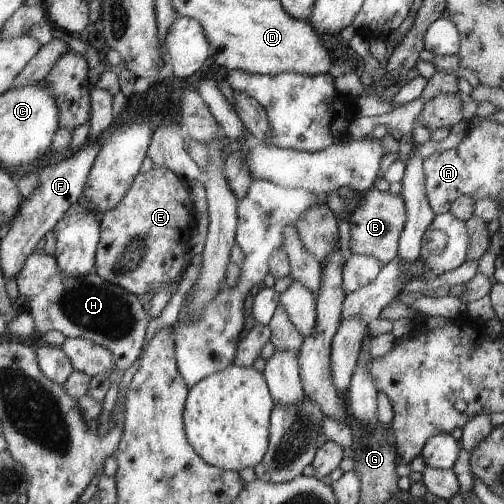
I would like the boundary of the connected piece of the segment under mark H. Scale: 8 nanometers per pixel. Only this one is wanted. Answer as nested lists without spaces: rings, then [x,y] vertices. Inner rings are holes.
[[[44,250],[42,253],[34,251],[14,280],[18,285],[19,294],[24,294],[28,300],[27,311],[35,320],[35,330],[38,334],[44,335],[48,330],[59,330],[66,339],[80,337],[106,347],[113,351],[116,358],[113,371],[117,369],[125,371],[140,356],[142,346],[144,346],[144,332],[146,332],[148,318],[146,318],[144,306],[130,291],[109,283],[95,272],[72,278],[61,272],[55,255],[46,255]]]

